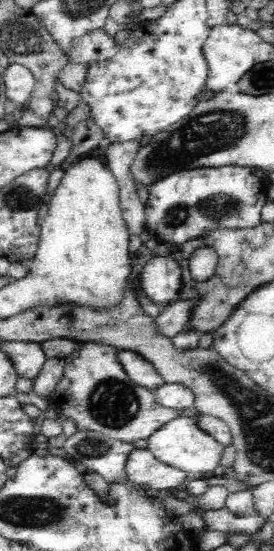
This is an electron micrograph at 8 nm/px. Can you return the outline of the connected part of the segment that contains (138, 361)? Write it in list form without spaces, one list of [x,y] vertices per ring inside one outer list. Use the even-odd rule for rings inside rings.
[[[119,350],[118,359],[132,382],[142,388],[154,391],[166,385],[162,375],[158,374],[158,369],[140,354],[130,350]]]

